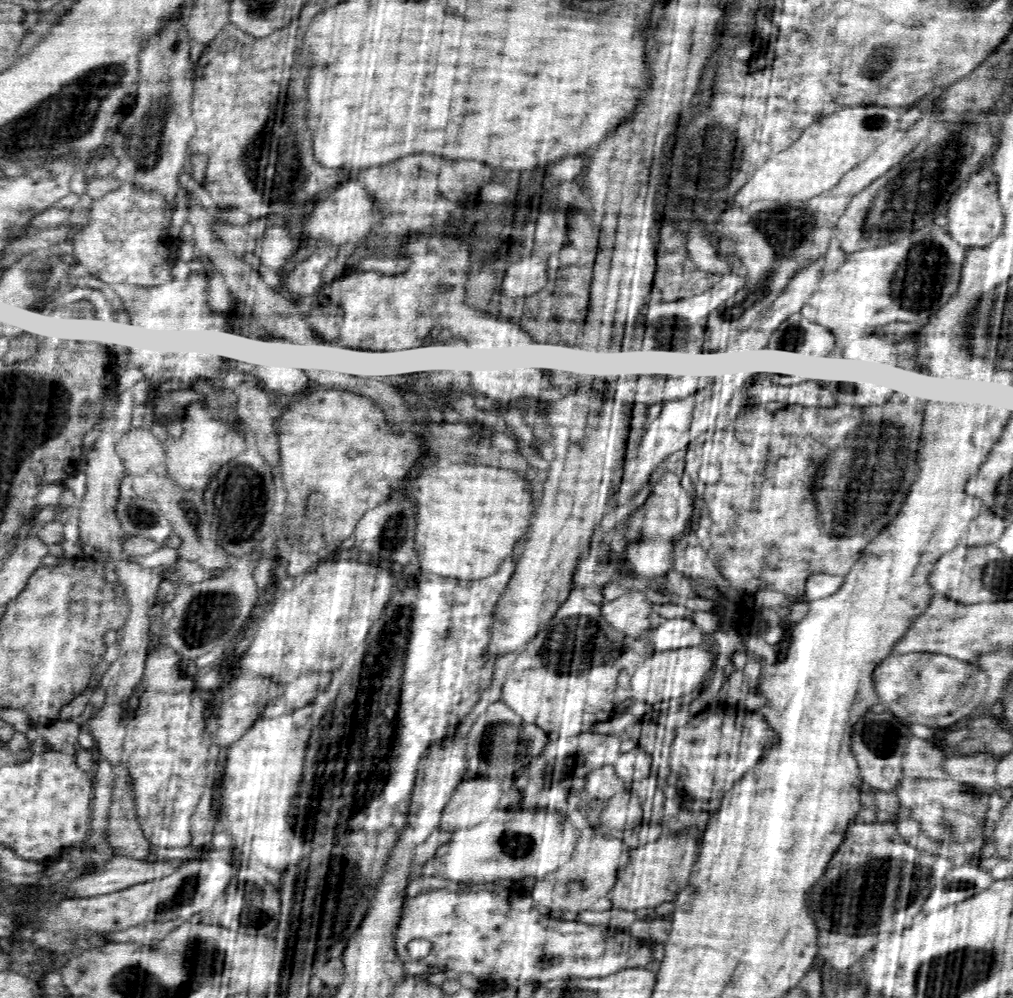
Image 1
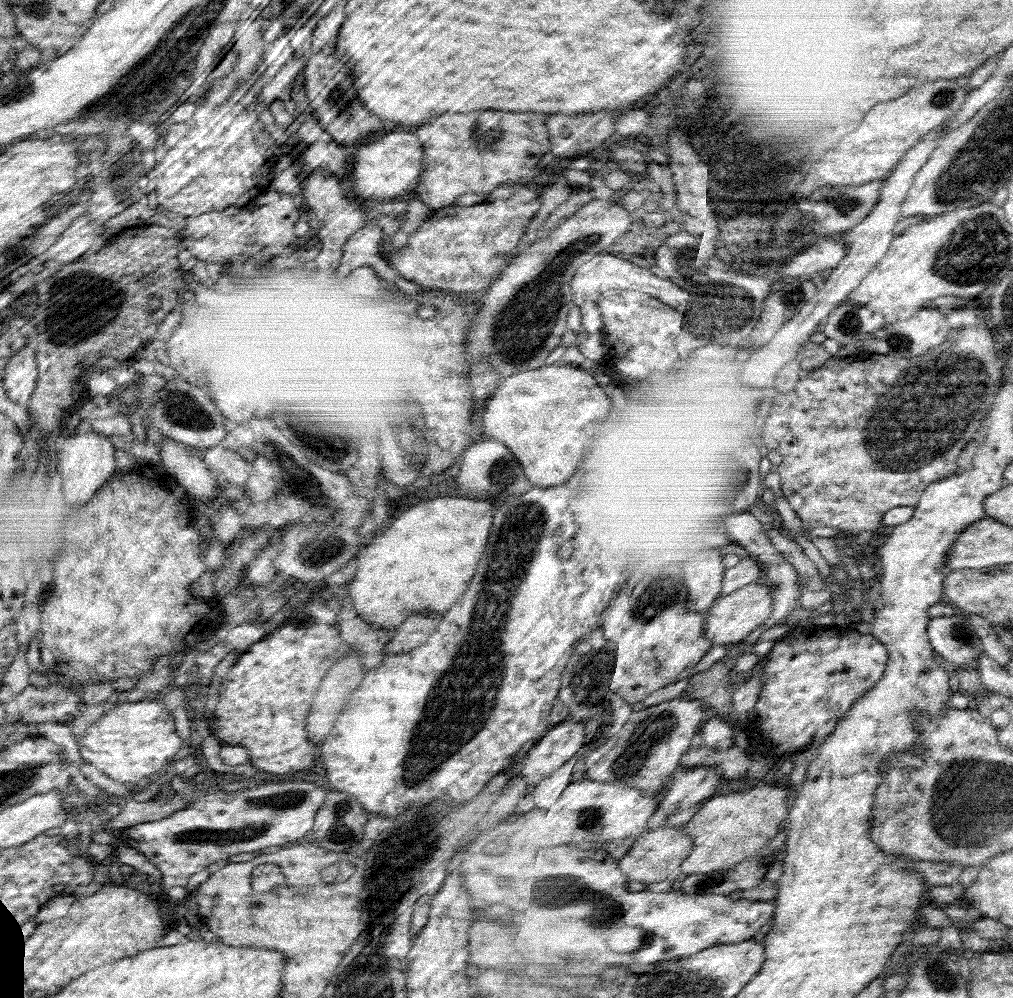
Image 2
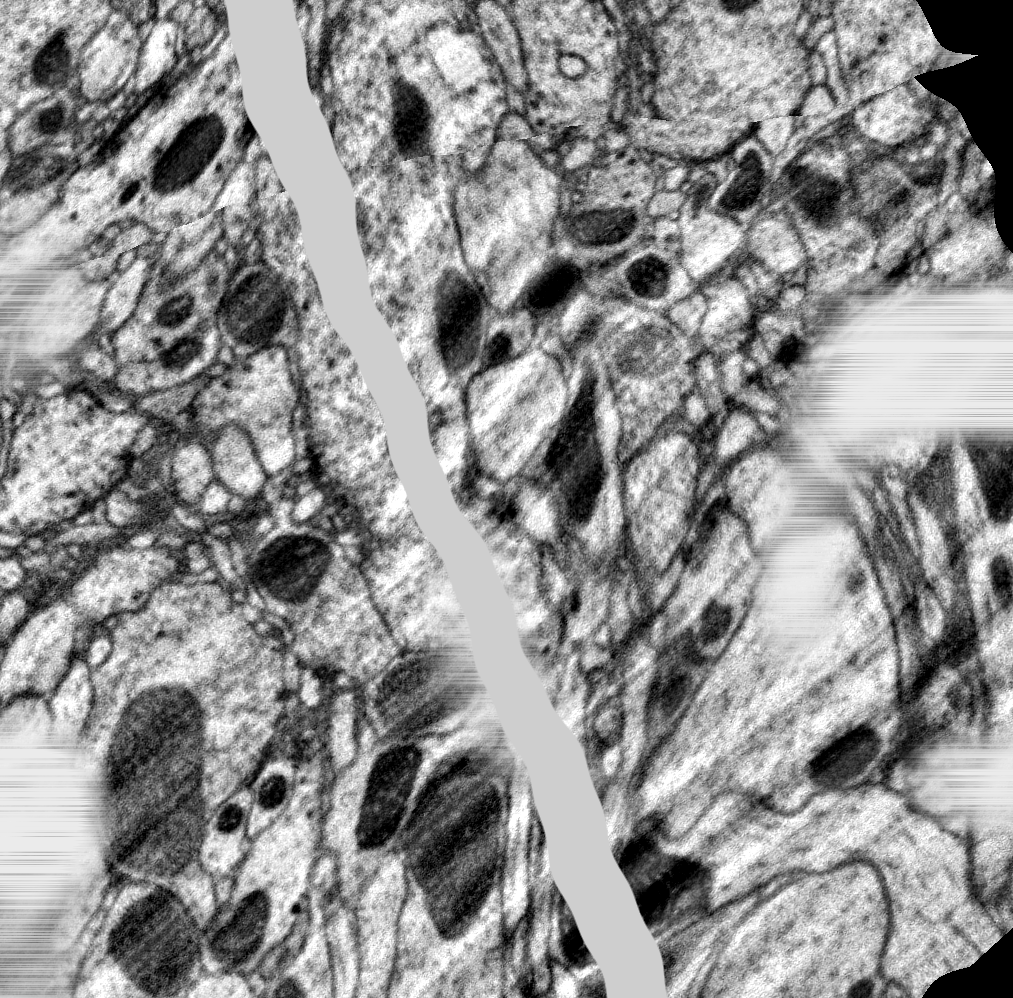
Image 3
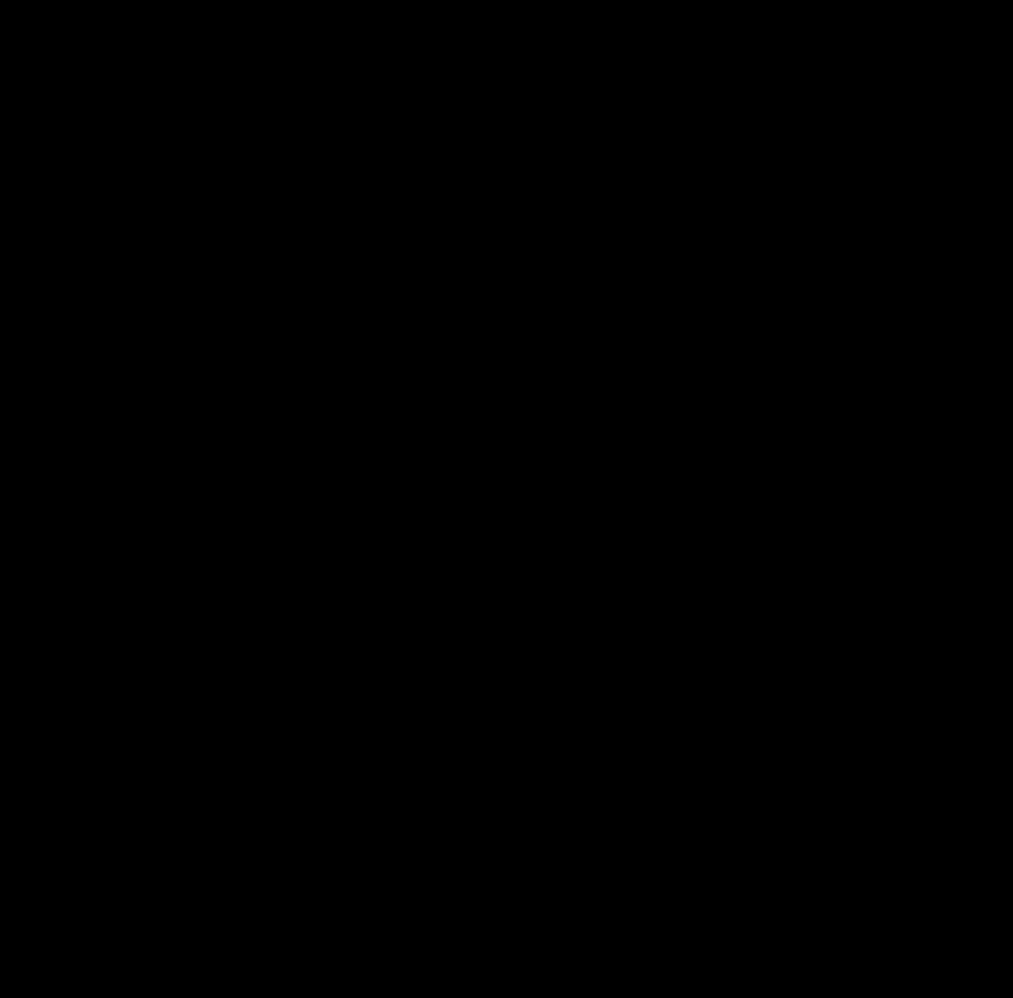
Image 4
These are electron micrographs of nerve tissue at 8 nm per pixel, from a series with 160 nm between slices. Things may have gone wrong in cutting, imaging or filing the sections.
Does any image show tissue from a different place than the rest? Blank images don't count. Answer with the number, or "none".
none

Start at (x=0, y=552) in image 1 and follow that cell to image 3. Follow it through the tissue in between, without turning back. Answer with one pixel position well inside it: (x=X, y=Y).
(x=774, y=128)

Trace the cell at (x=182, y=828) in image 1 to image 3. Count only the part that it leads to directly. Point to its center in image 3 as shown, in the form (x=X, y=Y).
(x=572, y=111)

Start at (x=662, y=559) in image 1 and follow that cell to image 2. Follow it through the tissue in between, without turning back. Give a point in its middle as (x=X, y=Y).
(x=741, y=527)

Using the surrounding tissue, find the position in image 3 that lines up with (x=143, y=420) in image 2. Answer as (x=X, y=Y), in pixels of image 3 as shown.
(x=750, y=180)

